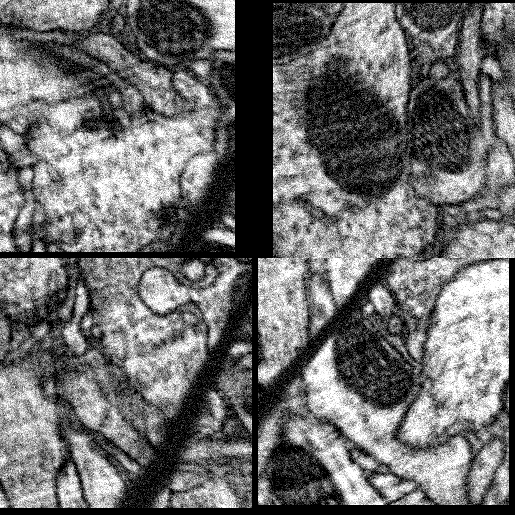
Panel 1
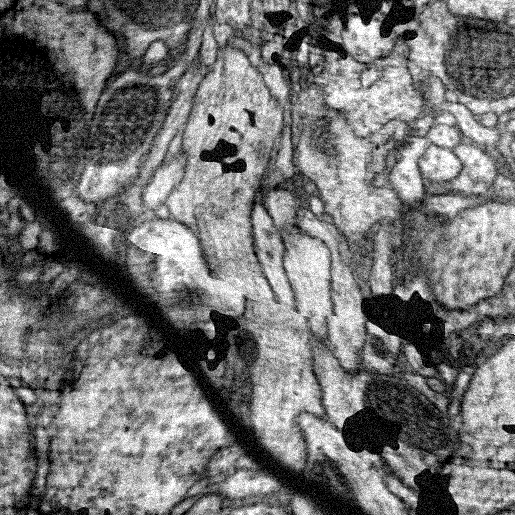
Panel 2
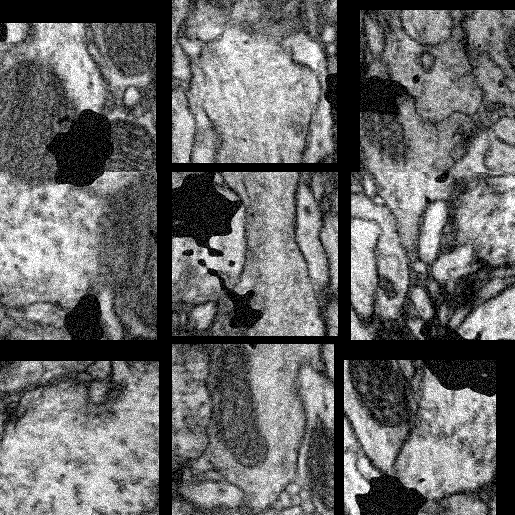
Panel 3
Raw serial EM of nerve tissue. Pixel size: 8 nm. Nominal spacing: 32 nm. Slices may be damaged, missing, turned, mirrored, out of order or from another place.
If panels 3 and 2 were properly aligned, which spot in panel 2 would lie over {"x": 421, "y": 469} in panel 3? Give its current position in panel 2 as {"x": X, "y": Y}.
{"x": 463, "y": 488}

